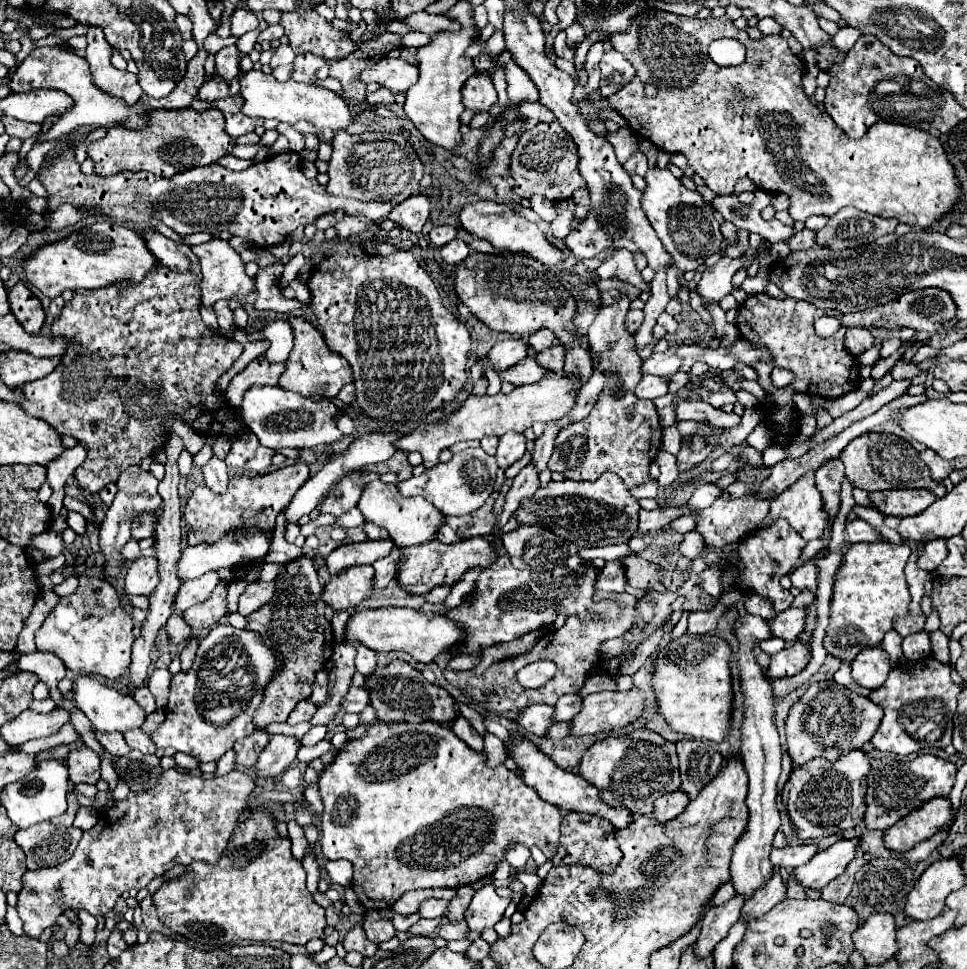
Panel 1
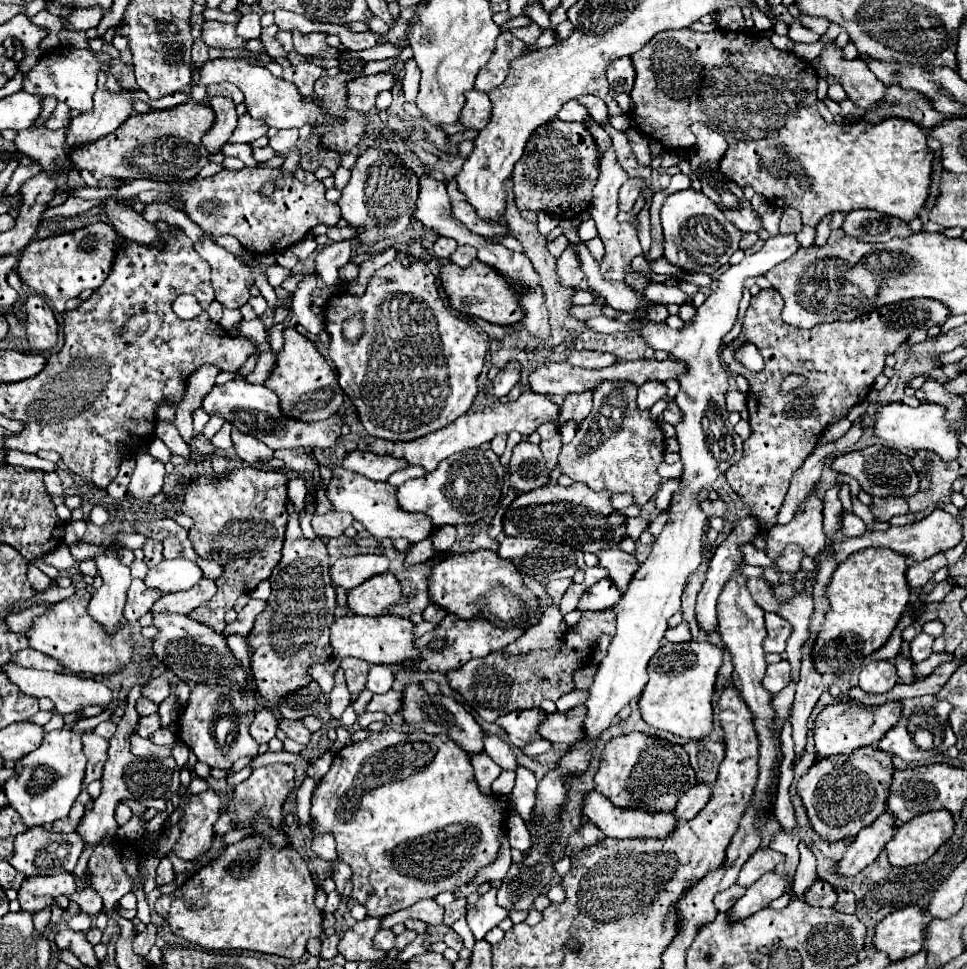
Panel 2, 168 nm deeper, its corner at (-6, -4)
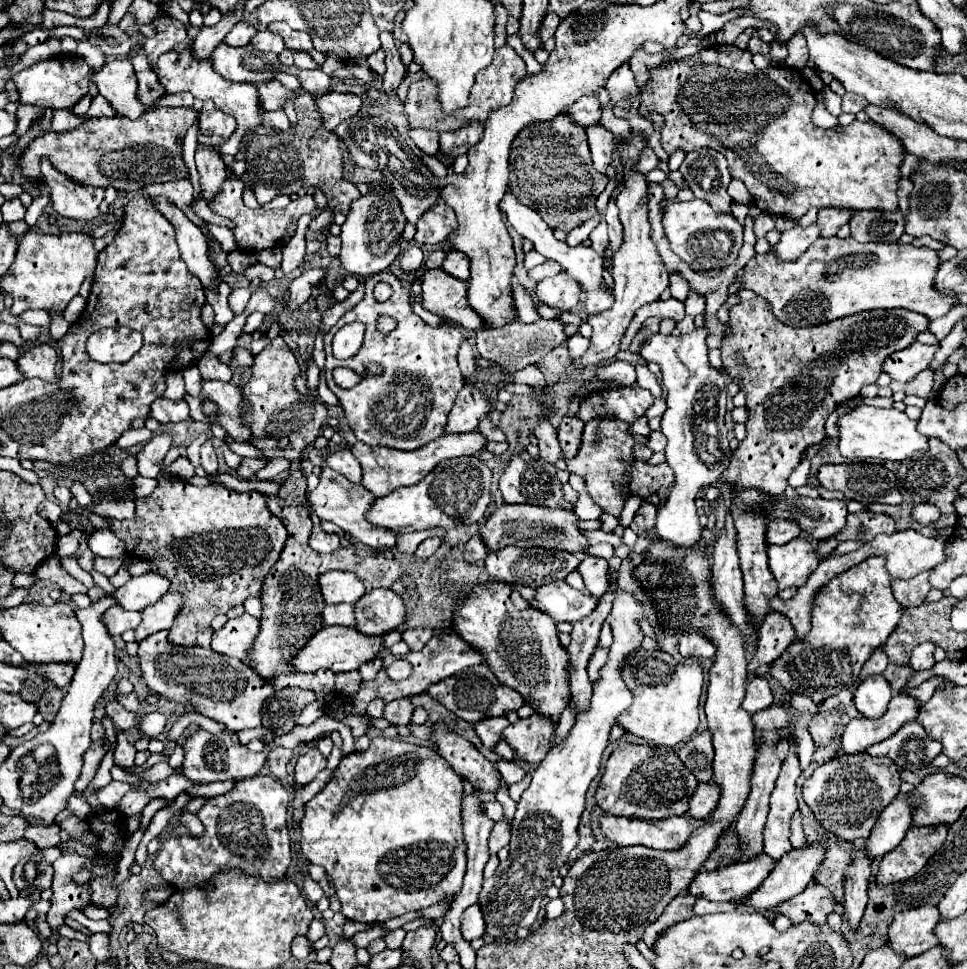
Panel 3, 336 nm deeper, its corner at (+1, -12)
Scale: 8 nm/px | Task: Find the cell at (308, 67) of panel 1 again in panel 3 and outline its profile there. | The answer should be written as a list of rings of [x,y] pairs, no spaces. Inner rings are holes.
[[[279,80],[261,82],[257,88],[259,88],[259,100],[263,104],[263,110],[281,110],[289,102],[291,90],[285,88]]]

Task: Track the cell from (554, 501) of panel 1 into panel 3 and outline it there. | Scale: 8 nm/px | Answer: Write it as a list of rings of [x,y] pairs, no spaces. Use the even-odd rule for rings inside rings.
[[[503,504],[481,526],[479,532],[489,550],[499,550],[503,546],[519,546],[519,548],[541,546],[549,550],[565,550],[577,554],[577,552],[587,552],[589,548],[589,540],[579,530],[577,520],[579,520],[577,514],[565,508],[545,508],[537,504]]]

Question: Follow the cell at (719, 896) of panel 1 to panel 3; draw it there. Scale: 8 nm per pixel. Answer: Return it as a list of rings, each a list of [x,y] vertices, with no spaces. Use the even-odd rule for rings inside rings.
[[[705,898],[695,902],[695,912],[699,916],[701,914],[713,914],[713,912],[733,912],[733,910],[737,910],[735,902],[711,902],[711,900],[705,900]]]

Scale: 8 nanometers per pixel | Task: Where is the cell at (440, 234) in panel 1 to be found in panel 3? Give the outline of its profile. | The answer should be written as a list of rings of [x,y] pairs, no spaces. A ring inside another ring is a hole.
[[[433,250],[425,258],[425,268],[441,268],[443,260],[445,260],[445,252],[443,250]]]

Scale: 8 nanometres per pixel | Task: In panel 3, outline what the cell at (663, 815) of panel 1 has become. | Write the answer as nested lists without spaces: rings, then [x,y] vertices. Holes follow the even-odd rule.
[[[713,782],[699,784],[697,790],[693,792],[691,800],[689,800],[687,814],[693,816],[693,818],[703,820],[703,818],[707,818],[715,810],[717,800],[719,800],[719,788]]]

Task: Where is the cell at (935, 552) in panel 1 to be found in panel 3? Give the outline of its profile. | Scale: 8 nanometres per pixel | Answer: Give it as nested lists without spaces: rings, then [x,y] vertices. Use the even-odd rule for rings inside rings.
[[[925,570],[919,576],[909,578],[909,580],[893,580],[893,584],[891,584],[893,596],[897,598],[897,602],[903,608],[911,608],[911,606],[921,606],[923,604],[927,592],[931,590],[931,584],[927,580],[929,574],[931,574],[931,570]]]

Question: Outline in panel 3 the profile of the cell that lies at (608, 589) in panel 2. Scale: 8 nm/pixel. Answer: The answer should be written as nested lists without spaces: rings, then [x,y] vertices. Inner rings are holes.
[[[551,582],[537,588],[537,596],[531,602],[537,610],[549,614],[555,622],[577,622],[589,616],[597,608],[597,598],[581,594],[567,582]]]

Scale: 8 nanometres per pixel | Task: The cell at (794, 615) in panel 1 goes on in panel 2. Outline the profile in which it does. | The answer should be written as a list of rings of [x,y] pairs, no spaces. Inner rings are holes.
[[[766,612],[766,630],[768,630],[768,636],[764,640],[764,652],[782,654],[792,630],[790,622],[774,612]]]

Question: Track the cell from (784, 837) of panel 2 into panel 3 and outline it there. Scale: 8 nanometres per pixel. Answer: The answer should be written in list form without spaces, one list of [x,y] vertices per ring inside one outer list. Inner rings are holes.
[[[789,722],[787,736],[789,742],[789,754],[783,760],[781,774],[775,782],[775,790],[771,794],[771,810],[765,824],[765,854],[769,854],[773,860],[779,860],[783,854],[791,850],[791,818],[797,812],[797,800],[795,800],[795,782],[801,774],[801,764],[797,758],[797,742],[795,742],[795,726]]]

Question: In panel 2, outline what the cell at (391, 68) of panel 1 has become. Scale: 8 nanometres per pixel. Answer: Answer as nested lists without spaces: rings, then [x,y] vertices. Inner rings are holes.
[[[392,74],[360,76],[348,84],[348,108],[358,112],[370,112],[374,108],[374,98],[382,90],[392,90],[396,78]]]

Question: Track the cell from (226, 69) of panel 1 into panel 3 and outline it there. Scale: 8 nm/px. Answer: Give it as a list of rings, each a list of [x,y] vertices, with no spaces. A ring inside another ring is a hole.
[[[205,100],[203,108],[199,110],[199,128],[205,136],[231,136],[235,130],[235,120],[227,114],[223,114],[223,110],[219,110],[215,104],[211,104],[213,100]]]

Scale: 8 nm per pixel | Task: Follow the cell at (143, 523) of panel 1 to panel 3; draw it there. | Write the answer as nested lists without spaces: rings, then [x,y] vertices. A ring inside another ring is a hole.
[[[95,530],[89,538],[89,548],[95,556],[105,556],[105,558],[125,558],[127,550],[123,540],[115,536],[111,530]]]

